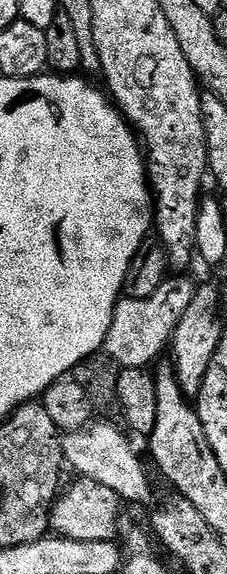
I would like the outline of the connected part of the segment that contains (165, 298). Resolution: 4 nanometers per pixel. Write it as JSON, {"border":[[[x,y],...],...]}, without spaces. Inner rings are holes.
{"border":[[[186,275],[174,276],[160,287],[156,287],[156,291],[148,295],[148,299],[123,296],[118,306],[114,308],[112,327],[108,327],[104,352],[118,364],[119,370],[145,369],[153,366],[161,353],[167,352],[170,339],[174,336],[184,311],[188,311],[196,288],[195,282],[192,283],[188,278],[182,277]]]}

